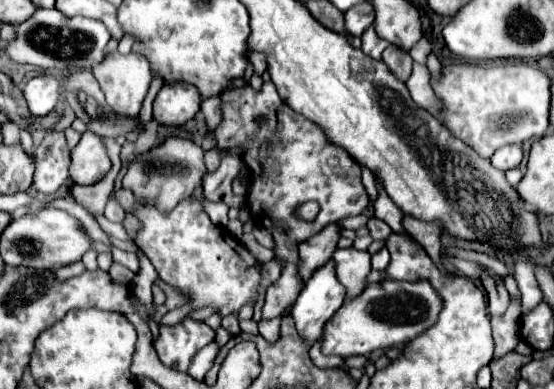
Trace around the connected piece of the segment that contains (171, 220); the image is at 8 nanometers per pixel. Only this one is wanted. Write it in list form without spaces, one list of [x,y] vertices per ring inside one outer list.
[[[197,199],[181,201],[169,215],[159,213],[145,201],[137,201],[135,215],[141,221],[137,247],[151,259],[159,277],[179,287],[193,305],[209,307],[209,301],[217,301],[217,313],[229,315],[237,313],[247,301],[257,299],[261,263],[227,229],[213,225]]]

